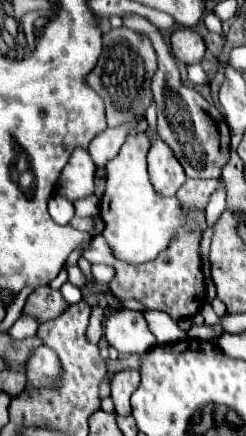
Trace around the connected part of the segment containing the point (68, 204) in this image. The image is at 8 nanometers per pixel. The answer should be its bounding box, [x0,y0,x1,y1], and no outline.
[48,193,74,225]

